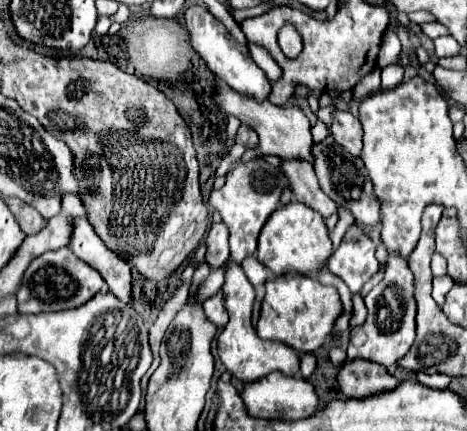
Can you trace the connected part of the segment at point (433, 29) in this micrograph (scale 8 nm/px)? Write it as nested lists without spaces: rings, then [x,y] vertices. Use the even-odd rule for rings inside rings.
[[[440,22],[424,23],[421,25],[424,34],[429,38],[435,39],[440,36],[449,35],[448,29]]]

